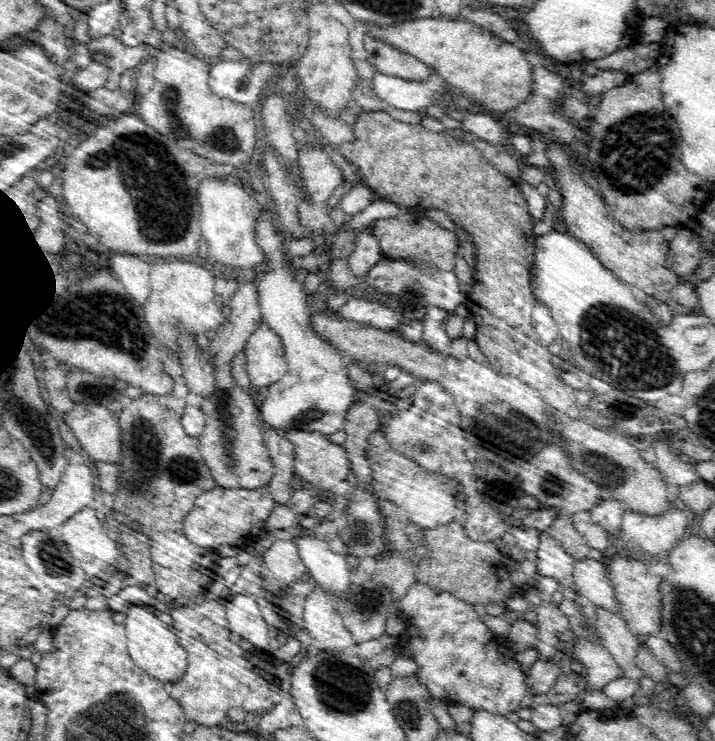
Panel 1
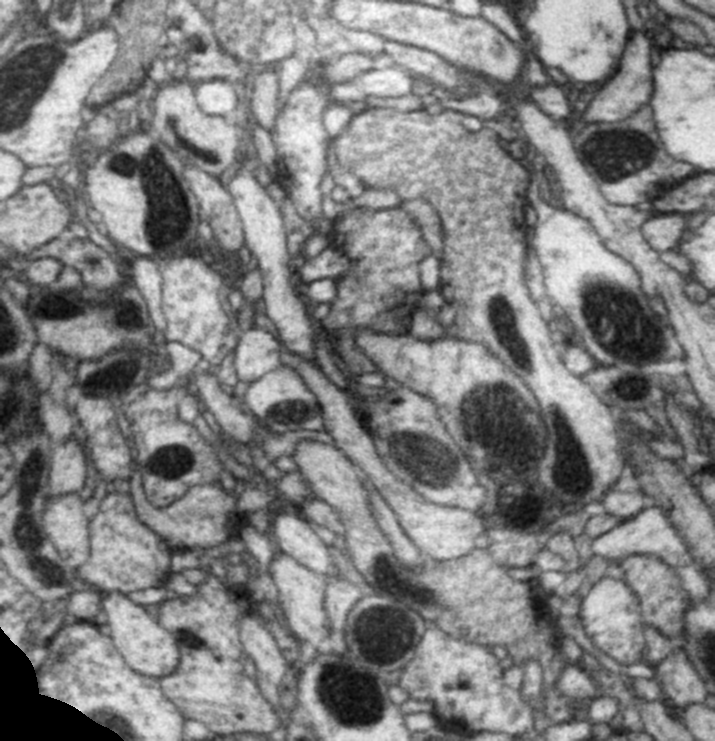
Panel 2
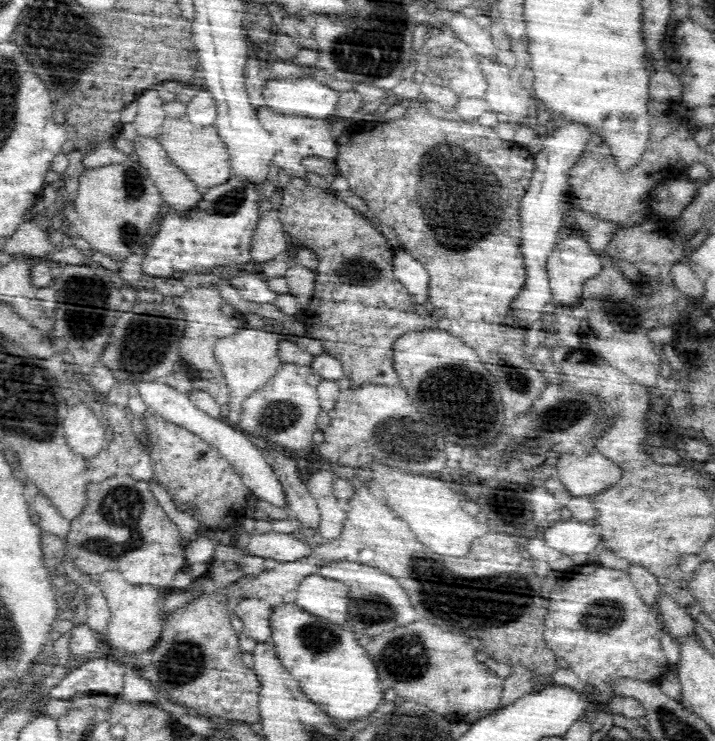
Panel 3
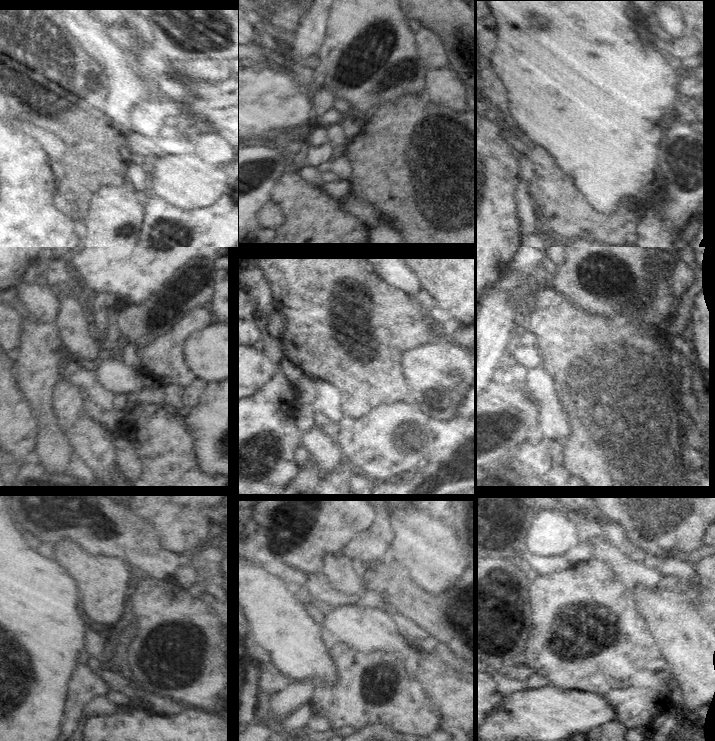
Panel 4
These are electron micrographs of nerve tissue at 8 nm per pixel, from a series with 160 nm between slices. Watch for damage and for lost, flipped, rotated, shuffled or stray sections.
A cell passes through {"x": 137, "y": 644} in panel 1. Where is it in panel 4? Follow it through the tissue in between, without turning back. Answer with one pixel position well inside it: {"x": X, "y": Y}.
{"x": 100, "y": 578}

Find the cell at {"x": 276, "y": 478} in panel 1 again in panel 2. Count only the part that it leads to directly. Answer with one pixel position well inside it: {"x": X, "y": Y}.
{"x": 283, "y": 445}

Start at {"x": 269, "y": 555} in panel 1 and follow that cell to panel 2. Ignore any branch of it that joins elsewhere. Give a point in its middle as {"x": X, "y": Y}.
{"x": 300, "y": 589}

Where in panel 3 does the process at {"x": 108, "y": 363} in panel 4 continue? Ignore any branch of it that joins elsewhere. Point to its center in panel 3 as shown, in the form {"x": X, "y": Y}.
{"x": 248, "y": 461}

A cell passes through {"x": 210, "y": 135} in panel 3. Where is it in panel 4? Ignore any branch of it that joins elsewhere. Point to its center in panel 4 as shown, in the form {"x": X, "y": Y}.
{"x": 183, "y": 180}

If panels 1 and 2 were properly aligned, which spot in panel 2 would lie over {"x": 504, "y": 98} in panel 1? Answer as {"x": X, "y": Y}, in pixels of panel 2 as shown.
{"x": 513, "y": 94}

